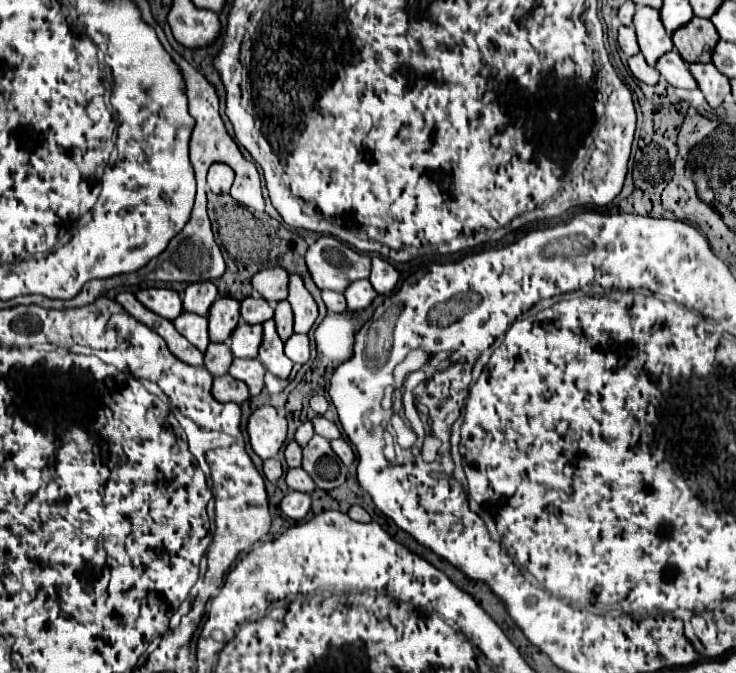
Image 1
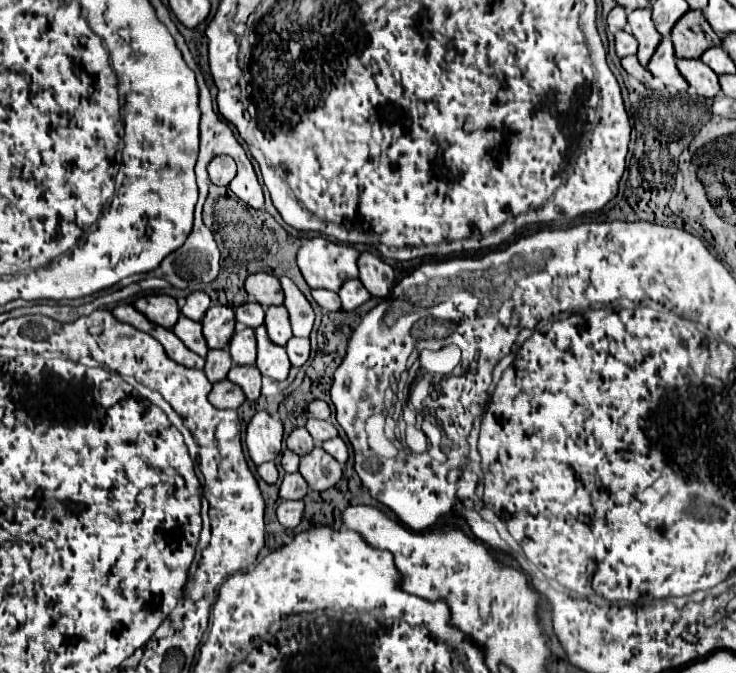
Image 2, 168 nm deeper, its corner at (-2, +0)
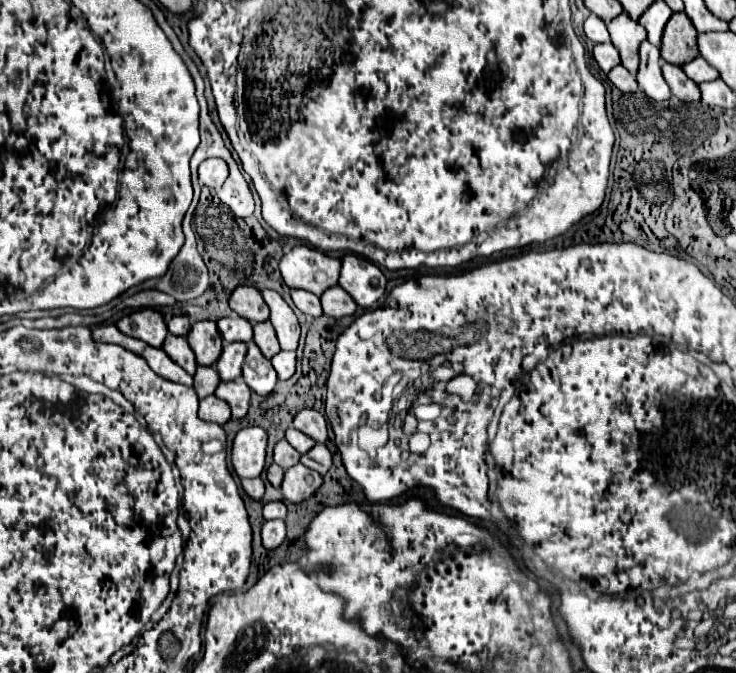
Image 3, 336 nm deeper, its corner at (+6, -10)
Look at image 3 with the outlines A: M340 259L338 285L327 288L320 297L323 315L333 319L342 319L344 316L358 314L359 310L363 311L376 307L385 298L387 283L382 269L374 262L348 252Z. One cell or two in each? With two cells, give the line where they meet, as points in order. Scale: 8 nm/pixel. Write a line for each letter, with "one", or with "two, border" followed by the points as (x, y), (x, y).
A: two, border (338, 285), (350, 296), (359, 309)

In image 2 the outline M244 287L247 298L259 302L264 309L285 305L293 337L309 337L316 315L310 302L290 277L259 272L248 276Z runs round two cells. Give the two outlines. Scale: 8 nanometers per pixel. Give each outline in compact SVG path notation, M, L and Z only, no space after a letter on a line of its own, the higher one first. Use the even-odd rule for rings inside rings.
M266 272L251 274L245 280L244 287L247 298L259 302L264 309L269 306L283 305L283 287L278 276Z
M280 277L283 287L283 305L287 308L293 337L309 337L315 320L314 309L290 277Z

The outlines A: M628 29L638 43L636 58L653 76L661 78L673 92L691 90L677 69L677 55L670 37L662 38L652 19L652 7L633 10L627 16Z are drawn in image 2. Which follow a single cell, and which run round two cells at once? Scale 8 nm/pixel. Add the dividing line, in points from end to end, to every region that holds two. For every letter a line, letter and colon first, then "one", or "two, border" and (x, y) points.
A: two, border (662, 38), (648, 60), (647, 66)

